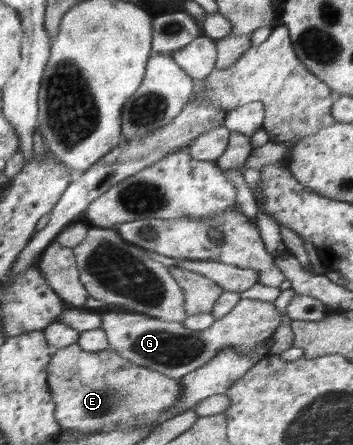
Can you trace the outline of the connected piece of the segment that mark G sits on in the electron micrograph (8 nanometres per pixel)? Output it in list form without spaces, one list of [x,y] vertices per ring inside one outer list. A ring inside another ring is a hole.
[[[241,299],[229,314],[216,319],[206,330],[188,330],[183,322],[165,322],[131,312],[101,313],[100,329],[106,333],[109,350],[138,366],[145,366],[170,378],[181,379],[185,374],[211,361],[224,348],[234,348],[244,356],[252,354],[264,340],[273,338],[282,321],[281,317],[272,302]]]

